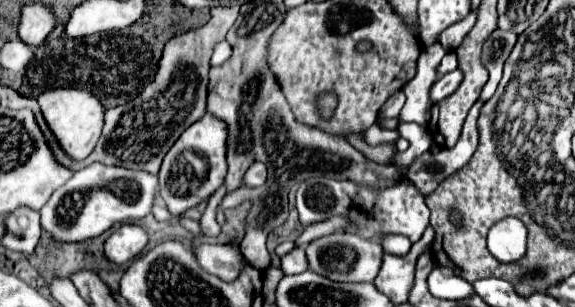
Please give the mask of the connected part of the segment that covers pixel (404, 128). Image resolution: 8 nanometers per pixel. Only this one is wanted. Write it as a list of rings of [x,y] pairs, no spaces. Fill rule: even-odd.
[[[398,122],[396,126],[398,134],[402,138],[406,138],[410,142],[410,148],[406,152],[400,152],[396,154],[396,160],[394,164],[398,166],[408,166],[416,156],[420,156],[422,152],[430,150],[430,144],[432,144],[432,136],[428,132],[428,128],[416,124],[416,122]]]

